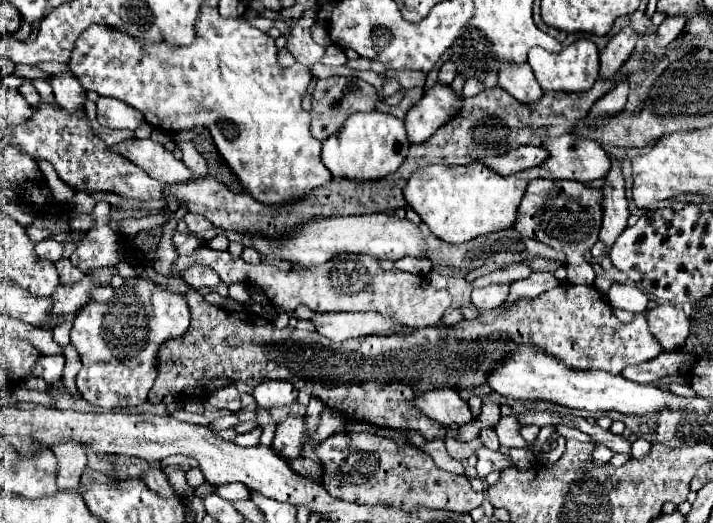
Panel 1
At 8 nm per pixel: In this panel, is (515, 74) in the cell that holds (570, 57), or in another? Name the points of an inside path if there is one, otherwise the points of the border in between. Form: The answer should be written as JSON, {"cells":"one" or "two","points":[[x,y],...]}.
{"cells":"two","points":[[527,62],[530,64],[532,71],[534,71],[534,75],[536,76],[536,79],[538,80],[540,87],[542,87],[542,89],[545,92]]}

